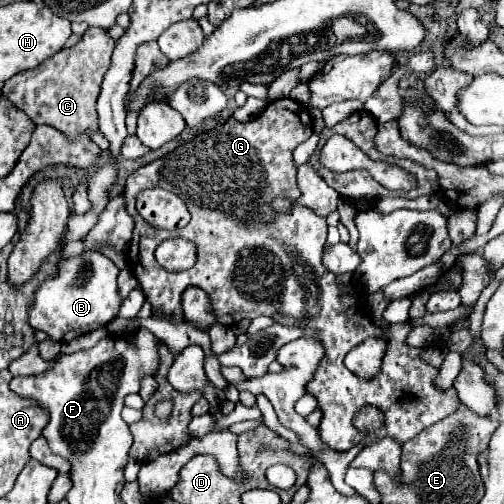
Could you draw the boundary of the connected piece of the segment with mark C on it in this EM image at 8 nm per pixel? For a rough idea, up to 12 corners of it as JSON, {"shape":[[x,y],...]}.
{"shape":[[87,28],[1,92],[69,140],[99,130],[115,42]]}

